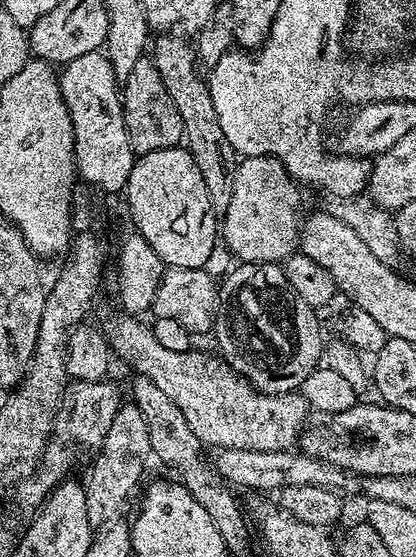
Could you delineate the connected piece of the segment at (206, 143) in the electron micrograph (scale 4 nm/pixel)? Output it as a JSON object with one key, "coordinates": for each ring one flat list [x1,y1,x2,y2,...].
{"coordinates":[[159,35,157,39,152,46,152,59,162,76,163,83,166,84,167,91,178,105,178,112,184,125,186,149,194,156,194,164,198,164,198,172,202,172,206,180,206,188,210,192,213,207,228,208,231,204,238,155,230,140,226,140,222,124,218,124,218,112,214,110,213,97,209,92,207,81,202,74,201,76,198,74,195,47,179,35]]}

